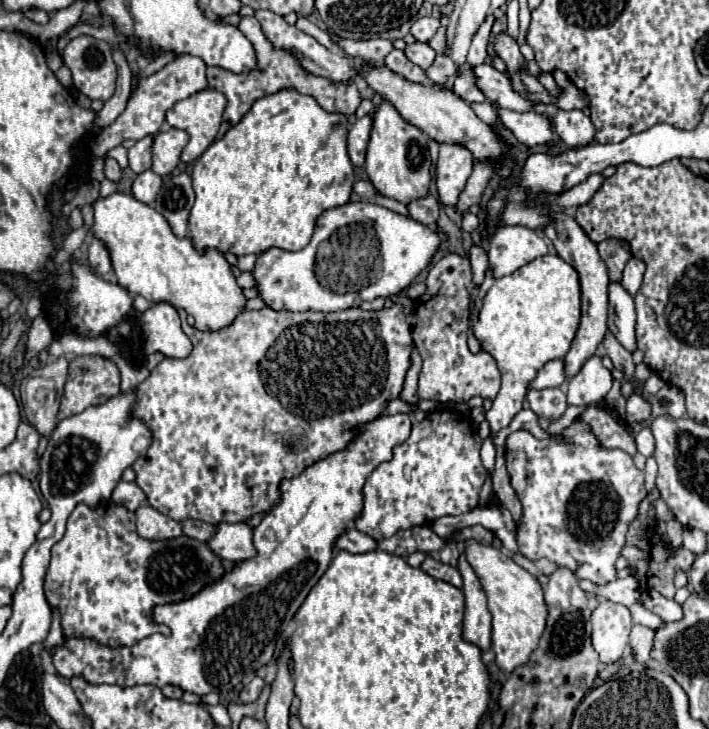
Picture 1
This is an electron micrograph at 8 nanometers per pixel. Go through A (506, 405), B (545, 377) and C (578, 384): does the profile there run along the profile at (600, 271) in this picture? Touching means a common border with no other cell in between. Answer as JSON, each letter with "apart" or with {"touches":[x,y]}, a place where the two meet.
{"A":{"touches":[580,299]},"B":{"touches":[565,368]},"C":{"touches":[582,365]}}

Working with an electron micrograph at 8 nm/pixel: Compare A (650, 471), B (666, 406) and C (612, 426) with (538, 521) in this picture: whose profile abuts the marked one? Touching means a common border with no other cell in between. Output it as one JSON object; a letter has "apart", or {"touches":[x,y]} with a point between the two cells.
{"A":{"touches":[644,481]},"B":"apart","C":{"touches":[602,443]}}

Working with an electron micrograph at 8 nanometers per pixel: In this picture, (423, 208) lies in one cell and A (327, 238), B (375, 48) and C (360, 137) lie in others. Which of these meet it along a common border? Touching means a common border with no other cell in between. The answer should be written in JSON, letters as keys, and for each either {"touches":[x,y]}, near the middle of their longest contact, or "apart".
{"A":{"touches":[421,222]},"B":"apart","C":"apart"}

